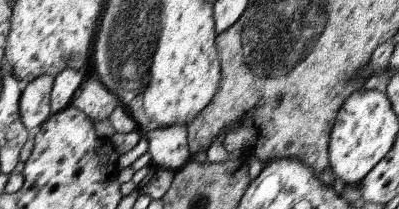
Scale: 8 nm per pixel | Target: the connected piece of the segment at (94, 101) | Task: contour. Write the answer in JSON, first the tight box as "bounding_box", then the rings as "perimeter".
{"bounding_box":[71,78,119,121],"perimeter":[[[88,78],[82,82],[71,105],[83,111],[92,121],[108,120],[119,104],[118,98],[98,79]]]}

